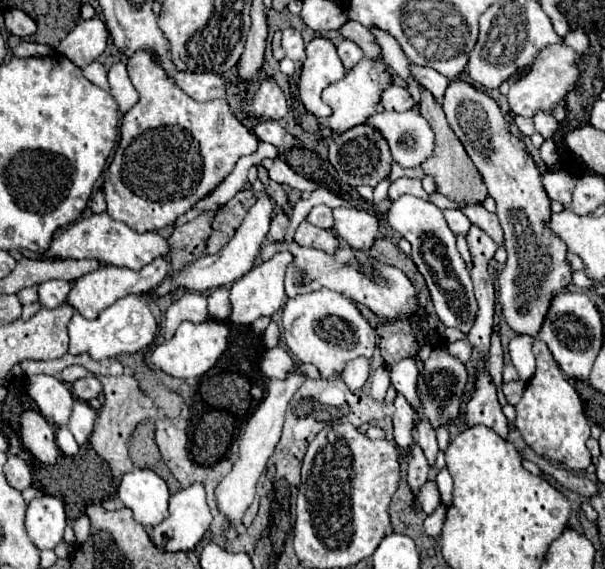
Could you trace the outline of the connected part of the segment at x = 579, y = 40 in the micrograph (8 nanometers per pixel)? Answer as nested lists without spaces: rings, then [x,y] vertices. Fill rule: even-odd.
[[[577,27],[569,31],[569,35],[565,37],[565,43],[577,49],[577,53],[585,53],[589,49],[589,31],[581,31],[581,27]]]

